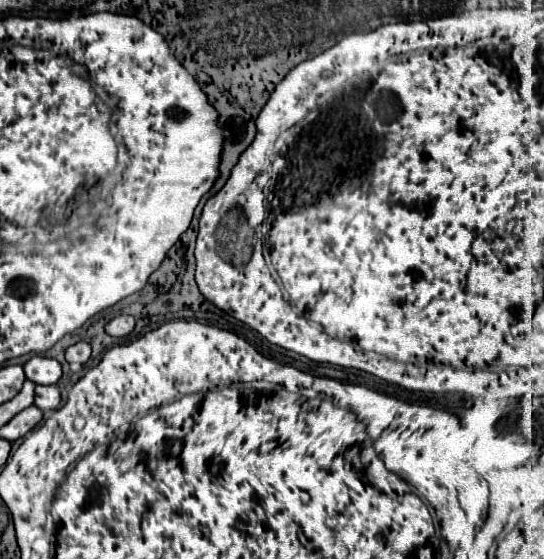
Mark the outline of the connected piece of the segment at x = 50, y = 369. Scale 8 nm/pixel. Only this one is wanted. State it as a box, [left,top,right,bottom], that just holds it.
[23,355,61,385]

